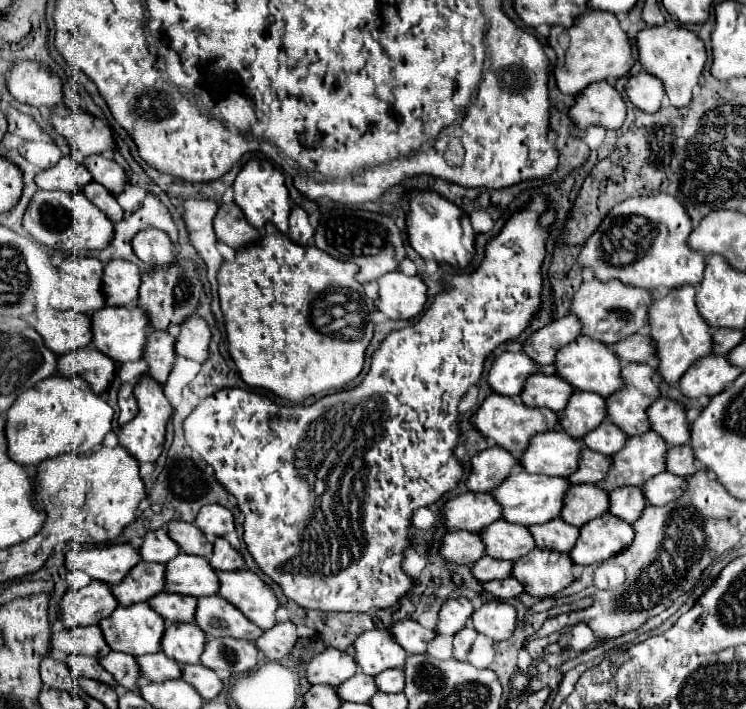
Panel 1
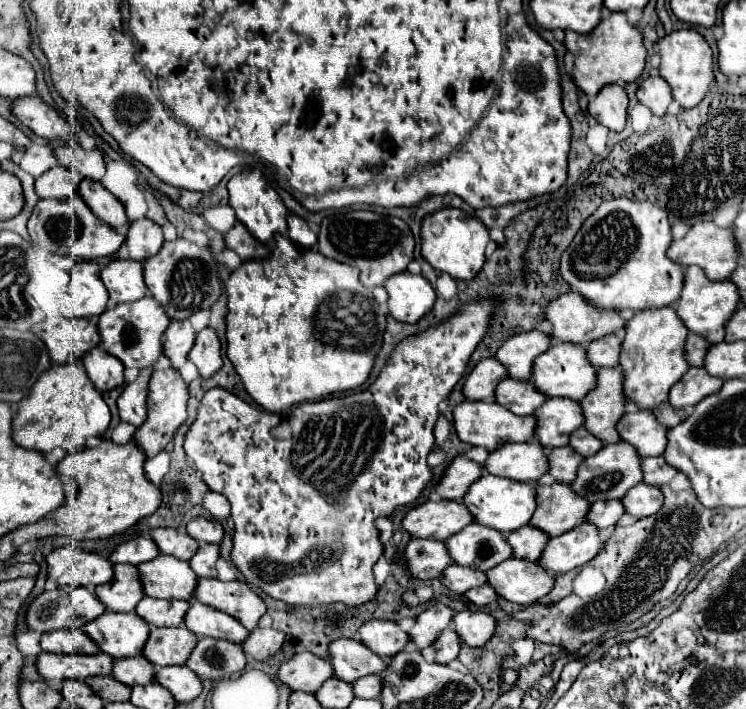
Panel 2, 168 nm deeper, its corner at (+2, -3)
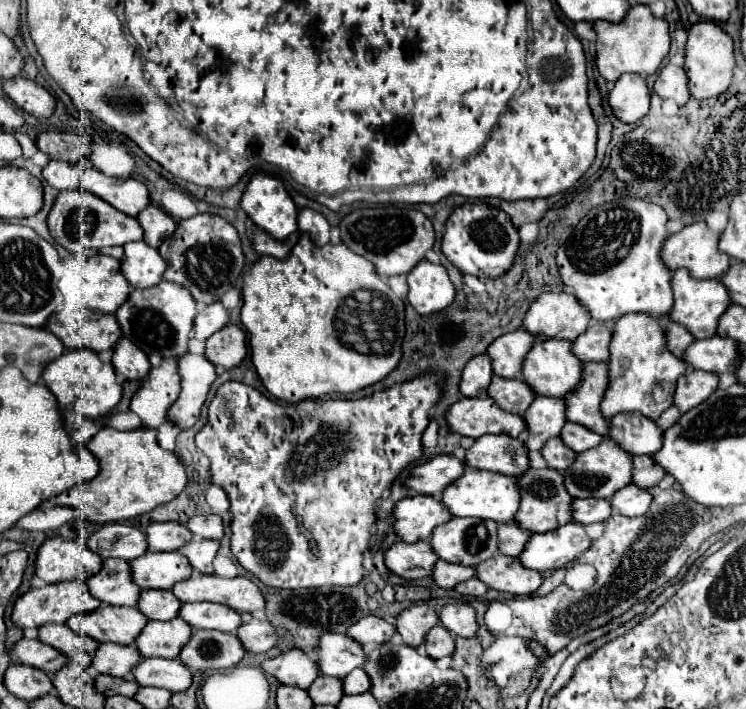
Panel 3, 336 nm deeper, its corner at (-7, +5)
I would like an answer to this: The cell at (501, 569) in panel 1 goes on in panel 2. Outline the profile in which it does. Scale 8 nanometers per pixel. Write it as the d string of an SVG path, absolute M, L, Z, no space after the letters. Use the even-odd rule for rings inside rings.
M451 565L443 573L441 581L445 587L449 587L455 593L467 593L473 587L487 585L487 575L485 575L485 571L479 571L479 569L467 569L461 565Z

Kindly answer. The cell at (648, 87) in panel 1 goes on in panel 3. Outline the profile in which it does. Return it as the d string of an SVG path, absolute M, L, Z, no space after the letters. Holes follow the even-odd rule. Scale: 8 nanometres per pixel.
M666 65L658 71L658 79L654 83L654 91L662 99L674 99L680 107L690 99L688 91L688 77L682 67L676 65Z

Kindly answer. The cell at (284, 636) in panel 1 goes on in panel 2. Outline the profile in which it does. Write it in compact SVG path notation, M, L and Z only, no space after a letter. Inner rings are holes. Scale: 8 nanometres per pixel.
M255 629L243 641L245 655L251 655L255 661L267 661L275 655L285 641L285 633L277 629Z

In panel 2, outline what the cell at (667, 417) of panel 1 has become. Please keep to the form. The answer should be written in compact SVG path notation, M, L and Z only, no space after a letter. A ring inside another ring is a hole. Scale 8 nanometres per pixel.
M649 409L627 411L621 417L617 429L621 439L631 443L641 457L655 457L665 453L669 427L659 423L653 411Z

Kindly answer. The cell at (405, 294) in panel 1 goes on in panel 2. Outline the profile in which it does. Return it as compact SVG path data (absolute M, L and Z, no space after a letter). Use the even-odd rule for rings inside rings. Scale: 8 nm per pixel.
M403 271L389 277L383 287L389 295L387 307L391 317L403 323L419 321L435 303L435 289L423 275Z

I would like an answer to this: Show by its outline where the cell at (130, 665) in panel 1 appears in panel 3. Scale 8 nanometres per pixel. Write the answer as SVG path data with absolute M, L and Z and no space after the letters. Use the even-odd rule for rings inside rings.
M26 637L16 641L16 645L10 649L10 659L14 663L36 667L48 675L56 673L56 669L60 669L64 663L70 663L68 657L64 657L60 651L52 649L50 645L44 645L38 639L26 639Z

